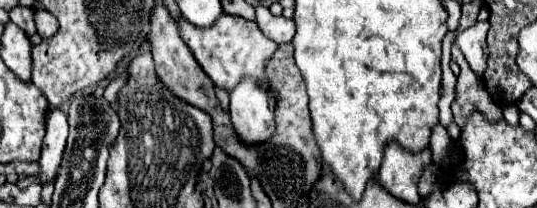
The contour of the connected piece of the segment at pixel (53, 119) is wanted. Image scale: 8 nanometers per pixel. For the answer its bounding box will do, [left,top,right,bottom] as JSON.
[17,107,69,189]

